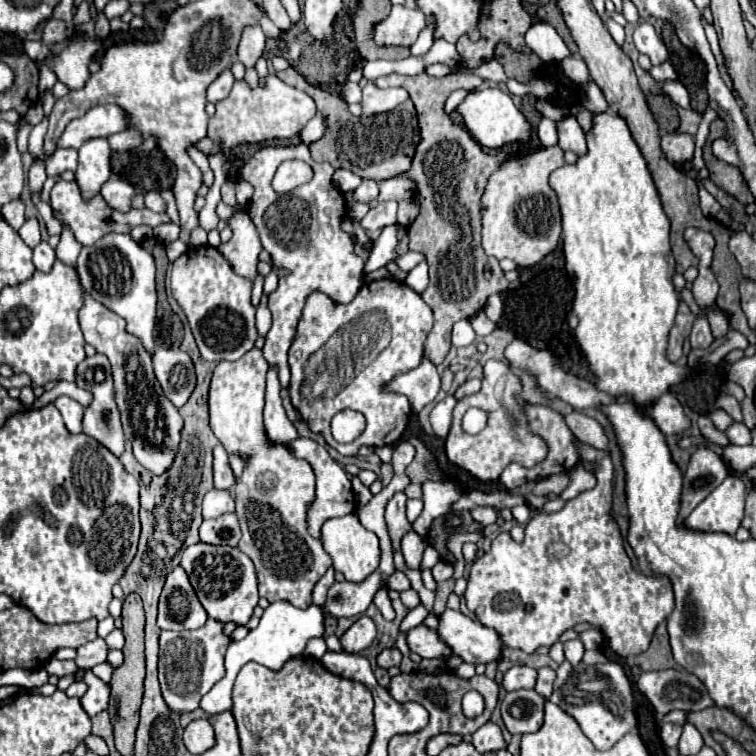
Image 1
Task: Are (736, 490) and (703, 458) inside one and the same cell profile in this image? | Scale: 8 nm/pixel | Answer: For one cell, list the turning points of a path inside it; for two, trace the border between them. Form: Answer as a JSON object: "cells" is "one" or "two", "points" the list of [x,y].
{"cells":"two","points":[[683,524],[690,516],[690,513],[730,473]]}

